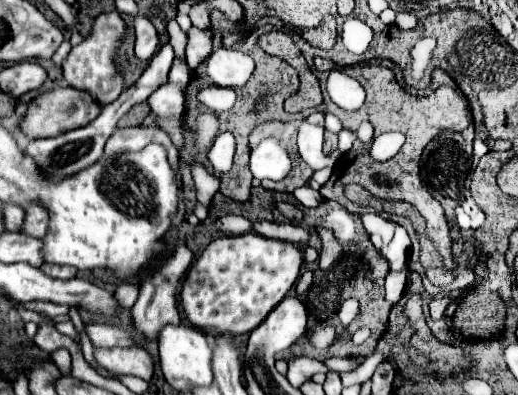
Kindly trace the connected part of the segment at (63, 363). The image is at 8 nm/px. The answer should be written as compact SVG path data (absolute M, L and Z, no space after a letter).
M61 348L56 350L51 354L51 358L61 371L62 375L71 374L72 358L67 349Z

